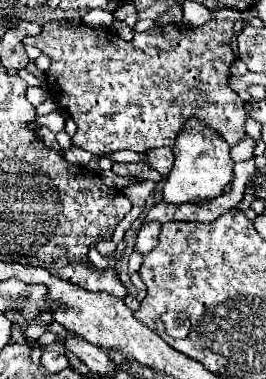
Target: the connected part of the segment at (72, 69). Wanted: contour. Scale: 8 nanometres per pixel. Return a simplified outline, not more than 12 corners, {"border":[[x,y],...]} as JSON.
{"border":[[48,20],[46,84],[76,148],[174,146],[192,116],[228,146],[232,20]]}

